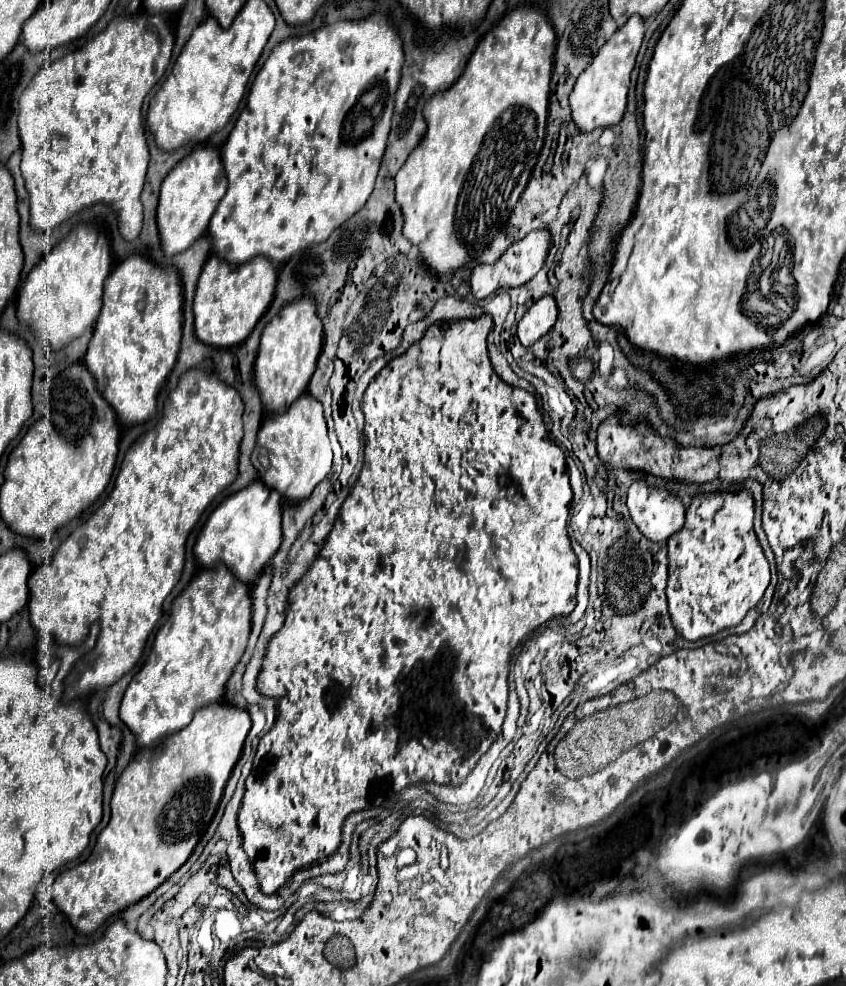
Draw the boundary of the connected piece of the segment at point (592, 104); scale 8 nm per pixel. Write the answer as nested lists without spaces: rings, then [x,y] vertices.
[[[634,16],[614,32],[614,36],[596,54],[594,62],[578,76],[570,92],[570,108],[572,108],[572,120],[580,132],[592,132],[596,128],[614,126],[622,120],[626,112],[630,72],[634,68],[642,38],[644,38],[644,20],[640,16]]]

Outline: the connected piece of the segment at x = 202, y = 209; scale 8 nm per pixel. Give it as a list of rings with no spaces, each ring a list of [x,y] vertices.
[[[196,146],[190,156],[170,170],[162,184],[158,202],[158,236],[166,256],[184,252],[206,232],[208,218],[212,216],[212,210],[216,210],[216,202],[224,196],[226,186],[228,182],[224,178],[220,152],[212,146]]]

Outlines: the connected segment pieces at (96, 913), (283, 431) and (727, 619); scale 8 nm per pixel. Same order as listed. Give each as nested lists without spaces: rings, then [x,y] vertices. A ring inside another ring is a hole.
[[[210,704],[200,708],[186,728],[164,740],[164,746],[160,746],[158,752],[152,748],[138,750],[138,754],[116,782],[110,802],[112,816],[104,830],[98,834],[92,854],[78,866],[60,872],[52,884],[56,906],[70,918],[78,932],[90,934],[100,928],[110,914],[140,902],[190,858],[194,846],[206,832],[216,812],[232,768],[242,754],[250,726],[252,720],[246,710],[226,704]]]
[[[302,394],[284,414],[268,416],[258,432],[258,448],[268,448],[268,468],[260,466],[258,478],[270,488],[278,490],[288,500],[306,500],[318,482],[322,482],[332,470],[332,446],[328,440],[326,420],[322,416],[322,404],[310,394]]]
[[[748,490],[726,492],[726,516],[728,518],[686,518],[682,530],[668,538],[668,610],[672,624],[678,634],[686,640],[695,642],[714,636],[716,632],[740,624],[746,612],[760,602],[764,590],[770,584],[770,564],[758,544],[752,528],[754,520],[754,500]]]

